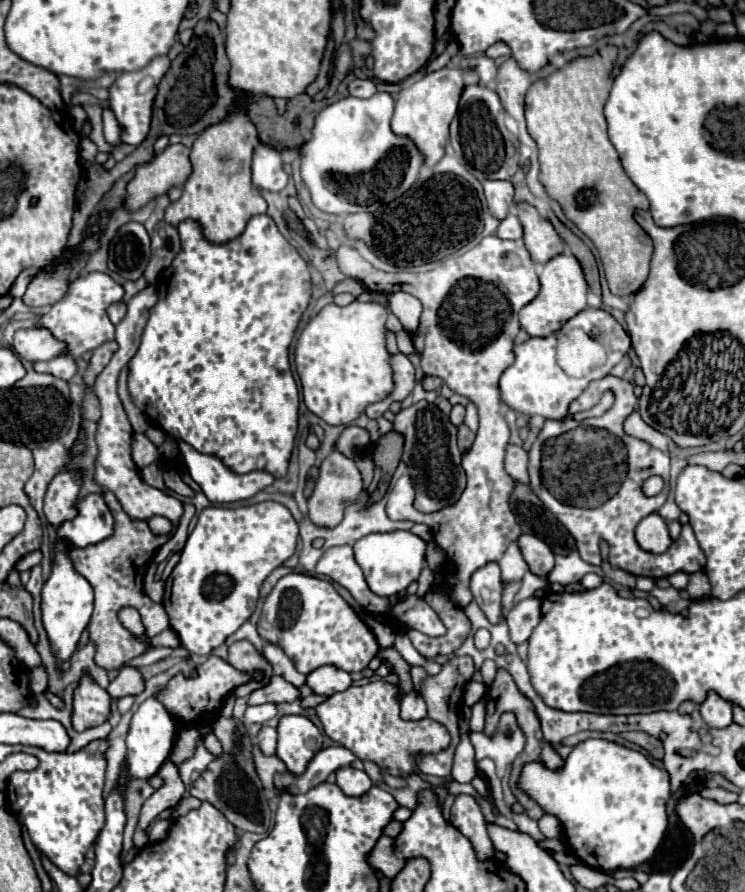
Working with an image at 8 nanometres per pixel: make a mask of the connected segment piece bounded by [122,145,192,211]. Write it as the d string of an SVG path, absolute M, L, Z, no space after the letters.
M168 145L152 161L138 165L126 187L126 199L122 207L126 211L138 211L150 199L168 193L168 189L182 187L192 173L188 155L190 149L186 145Z

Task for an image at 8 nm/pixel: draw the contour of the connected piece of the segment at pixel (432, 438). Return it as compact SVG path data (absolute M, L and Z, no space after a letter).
M418 401L396 413L394 431L404 437L402 461L406 463L416 489L416 509L420 513L434 513L454 505L466 487L466 473L460 465L462 451L456 445L456 427L450 423L448 415L442 413L434 403Z

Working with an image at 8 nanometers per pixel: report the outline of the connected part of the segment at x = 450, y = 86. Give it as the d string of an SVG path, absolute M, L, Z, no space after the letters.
M444 67L440 71L426 74L424 70L420 70L401 83L400 95L392 117L392 131L396 135L406 135L414 139L418 149L424 153L428 167L434 167L444 155L444 147L448 141L448 127L452 117L458 113L460 93L464 91L464 79L462 79L464 71L470 69Z

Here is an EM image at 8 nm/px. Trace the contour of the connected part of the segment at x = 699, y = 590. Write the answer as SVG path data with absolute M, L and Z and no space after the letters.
M698 571L698 573L690 573L688 575L688 585L686 585L686 591L692 599L704 599L704 597L710 597L710 581L706 577L704 571Z

